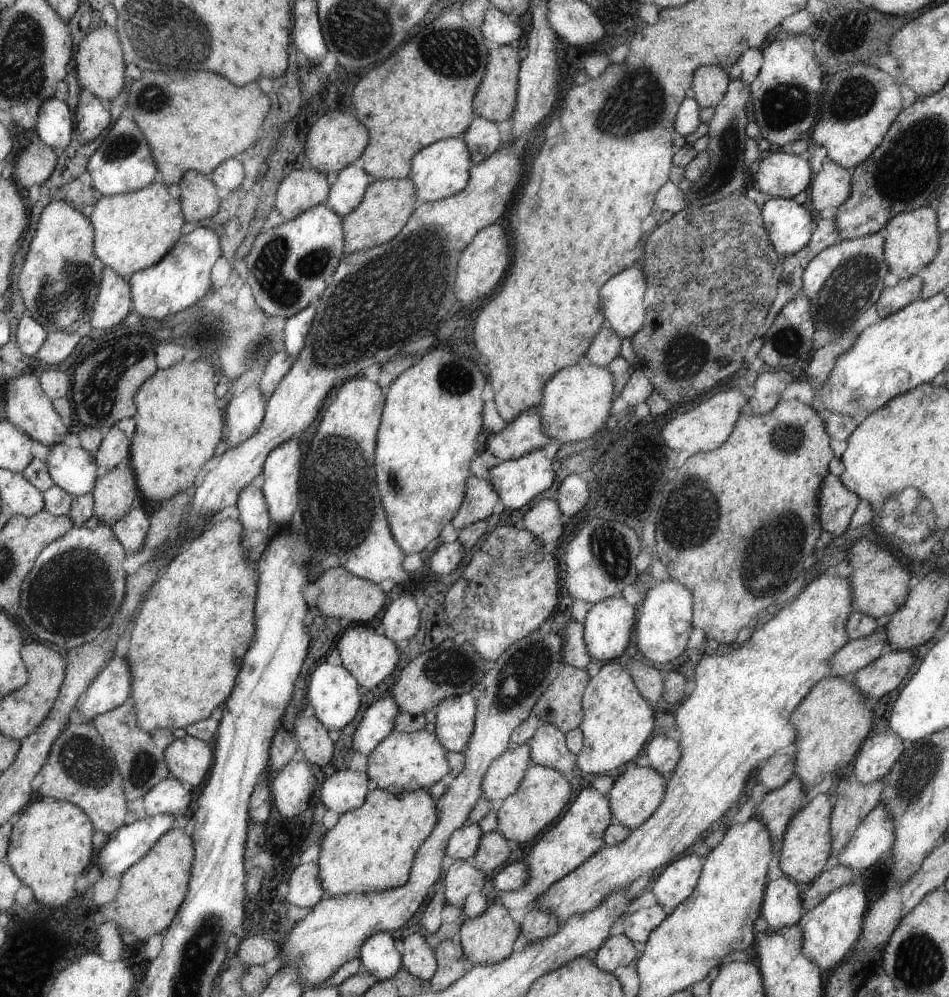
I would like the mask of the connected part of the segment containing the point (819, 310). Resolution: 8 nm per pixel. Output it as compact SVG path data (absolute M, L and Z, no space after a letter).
M880 233L844 239L819 252L805 266L800 293L811 300L816 326L844 333L854 320L876 304L884 290L884 276L890 272L887 262L884 262L886 253L882 252L882 244L884 240Z

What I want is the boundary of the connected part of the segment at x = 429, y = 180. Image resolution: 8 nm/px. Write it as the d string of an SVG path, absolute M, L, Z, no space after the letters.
M463 137L440 140L424 147L411 163L410 180L415 182L418 190L418 203L436 202L459 195L461 191L464 191L464 188L468 187L473 167L471 152Z

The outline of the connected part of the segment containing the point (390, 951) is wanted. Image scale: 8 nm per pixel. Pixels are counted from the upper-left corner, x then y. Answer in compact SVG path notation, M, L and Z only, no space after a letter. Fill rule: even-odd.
M377 932L362 946L359 959L363 970L374 975L378 981L391 979L403 967L400 952L394 938L386 932Z

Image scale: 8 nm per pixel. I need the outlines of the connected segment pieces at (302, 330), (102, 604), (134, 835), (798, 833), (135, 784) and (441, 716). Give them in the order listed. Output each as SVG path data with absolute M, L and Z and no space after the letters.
M312 306L304 308L304 311L298 312L294 317L290 317L284 321L284 351L288 356L296 359L300 354L300 350L304 348L304 342L308 332L310 331L317 308Z
M99 523L96 528L74 526L66 535L61 536L44 548L44 556L32 567L32 576L23 580L22 609L19 613L25 628L38 638L38 642L50 642L68 651L92 643L106 628L110 628L119 616L127 591L127 574L122 569L122 561L127 553L112 528Z
M154 815L132 825L120 827L98 853L96 866L107 877L122 875L155 845L155 842L174 826L176 815Z
M821 793L806 803L788 823L780 852L779 866L784 875L797 883L810 885L822 872L824 864L830 858L833 842L830 842L832 804L828 794Z
M132 698L119 707L95 716L92 724L103 737L104 744L115 754L116 764L123 775L128 800L136 800L146 795L152 787L162 782L170 774L166 761L166 750L175 742L171 729L156 729L146 732L138 722Z
M471 693L445 698L436 707L435 735L447 749L452 776L457 777L464 768L463 750L471 742L475 730L478 704Z

